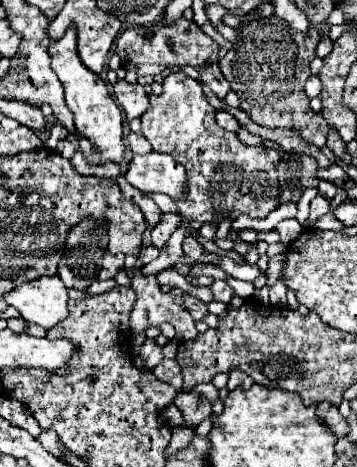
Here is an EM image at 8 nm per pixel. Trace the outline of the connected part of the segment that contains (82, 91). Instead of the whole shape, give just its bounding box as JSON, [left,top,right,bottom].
[49,29,125,165]

